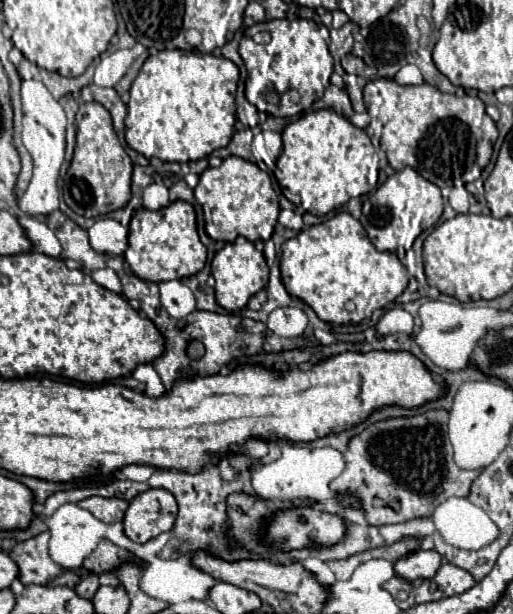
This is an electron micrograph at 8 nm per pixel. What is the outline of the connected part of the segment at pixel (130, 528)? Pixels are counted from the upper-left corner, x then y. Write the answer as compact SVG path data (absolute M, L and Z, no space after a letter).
M146 490L130 502L122 522L124 532L132 542L146 544L174 526L176 512L176 500L168 490Z

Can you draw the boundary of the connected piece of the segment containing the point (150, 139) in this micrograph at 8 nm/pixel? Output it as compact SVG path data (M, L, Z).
M162 50L156 56L150 56L140 74L132 82L130 102L127 103L126 143L132 150L140 152L146 158L160 158L164 162L192 162L210 156L214 150L228 146L234 122L236 122L236 104L234 94L238 86L238 68L232 60L212 54L196 54L182 50Z

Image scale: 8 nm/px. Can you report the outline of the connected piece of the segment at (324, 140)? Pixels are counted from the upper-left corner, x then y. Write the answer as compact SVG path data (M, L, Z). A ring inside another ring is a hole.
M314 110L290 122L282 132L284 152L273 172L282 194L314 216L326 216L350 198L376 189L379 158L368 134L334 110Z

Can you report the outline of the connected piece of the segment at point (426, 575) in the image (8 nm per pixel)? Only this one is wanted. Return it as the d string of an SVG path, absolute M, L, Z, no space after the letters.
M418 550L400 558L394 564L394 570L396 576L404 576L404 580L430 580L438 572L440 564L442 558L434 550Z

